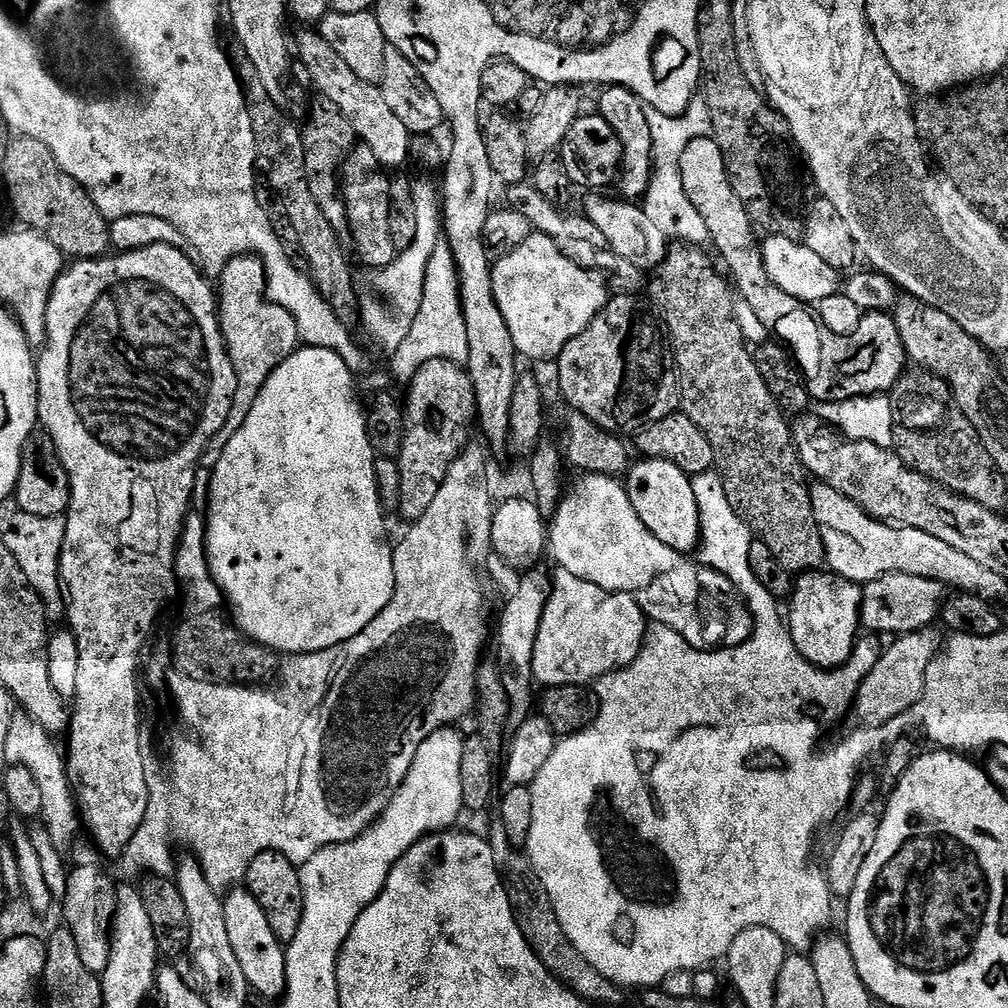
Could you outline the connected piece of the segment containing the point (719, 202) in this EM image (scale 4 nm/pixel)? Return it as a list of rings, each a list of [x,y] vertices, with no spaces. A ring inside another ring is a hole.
[[[708,136],[690,142],[682,153],[681,174],[687,198],[706,222],[711,246],[713,245],[720,252],[730,252],[736,244],[732,238],[747,240],[754,234],[752,219],[746,214],[746,206],[742,206],[738,194],[734,194],[734,186],[728,177],[726,162],[722,158],[722,150],[716,140]]]

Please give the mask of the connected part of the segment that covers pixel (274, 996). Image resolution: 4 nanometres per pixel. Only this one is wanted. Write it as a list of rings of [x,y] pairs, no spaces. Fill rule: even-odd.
[[[237,886],[223,897],[226,914],[226,934],[230,934],[230,946],[234,946],[234,954],[238,957],[238,966],[242,966],[242,974],[246,974],[246,982],[253,993],[265,996],[273,1002],[283,997],[288,987],[286,978],[285,945],[276,939],[274,930],[270,930],[270,922],[266,922],[266,914],[262,906],[254,898],[247,887]]]

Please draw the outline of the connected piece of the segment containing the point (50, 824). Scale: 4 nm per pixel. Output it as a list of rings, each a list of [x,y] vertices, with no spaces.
[[[15,711],[12,716],[12,729],[8,733],[8,764],[30,770],[37,779],[42,793],[41,823],[46,828],[56,848],[67,849],[66,846],[75,838],[79,828],[82,828],[82,817],[79,813],[79,803],[72,789],[68,776],[65,755],[60,750],[51,733],[21,711]]]

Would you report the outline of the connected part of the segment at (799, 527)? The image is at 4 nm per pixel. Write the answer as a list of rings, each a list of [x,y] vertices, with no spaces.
[[[676,242],[669,247],[668,252],[664,255],[664,260],[662,263],[658,265],[657,268],[654,269],[654,275],[656,276],[653,278],[653,280],[650,280],[650,286],[652,282],[652,296],[650,295],[650,300],[653,305],[661,313],[664,312],[672,312],[672,324],[673,328],[670,328],[670,348],[671,351],[674,353],[674,363],[676,366],[676,370],[678,373],[678,396],[679,396],[679,407],[682,409],[685,416],[688,416],[690,418],[690,422],[694,422],[694,426],[698,426],[698,430],[702,430],[702,434],[706,434],[706,442],[710,442],[710,446],[714,450],[714,458],[716,459],[716,463],[714,465],[715,471],[718,473],[721,480],[724,481],[724,489],[726,490],[726,498],[730,498],[730,506],[734,506],[734,510],[738,513],[739,516],[742,517],[744,521],[747,522],[748,528],[751,530],[753,537],[757,540],[761,540],[762,542],[766,542],[766,546],[770,546],[770,550],[774,553],[774,558],[778,558],[778,562],[782,565],[782,567],[785,568],[787,572],[793,573],[793,574],[801,574],[805,572],[814,572],[820,569],[823,569],[825,567],[826,561],[824,559],[824,543],[822,542],[822,534],[820,533],[820,527],[818,526],[818,522],[814,518],[814,510],[812,509],[812,490],[810,487],[810,477],[804,467],[803,462],[800,460],[800,453],[794,443],[794,432],[793,429],[790,427],[788,428],[788,421],[789,417],[786,415],[786,413],[783,411],[783,409],[780,408],[779,403],[775,400],[775,398],[772,396],[770,390],[767,388],[766,382],[763,380],[763,378],[759,374],[758,366],[755,364],[753,360],[753,353],[750,351],[749,345],[746,343],[744,336],[742,334],[742,330],[739,328],[739,322],[736,320],[736,313],[733,311],[734,308],[734,299],[732,300],[732,296],[730,293],[728,293],[728,288],[730,290],[730,284],[727,279],[723,276],[719,276],[718,273],[716,273],[716,268],[714,265],[712,265],[712,260],[710,257],[707,256],[706,253],[702,252],[704,250],[701,250],[697,245],[695,244],[687,244],[687,243],[681,243]]]

